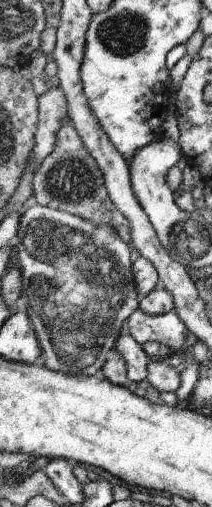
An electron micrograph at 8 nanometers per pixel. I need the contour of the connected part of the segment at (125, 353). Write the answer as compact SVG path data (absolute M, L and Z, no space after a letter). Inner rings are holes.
M126 333L120 335L120 339L116 341L116 349L124 361L126 361L127 377L126 386L132 383L140 383L148 377L148 365L151 359L144 352L144 349L134 341L134 339Z

